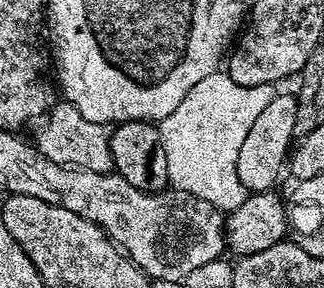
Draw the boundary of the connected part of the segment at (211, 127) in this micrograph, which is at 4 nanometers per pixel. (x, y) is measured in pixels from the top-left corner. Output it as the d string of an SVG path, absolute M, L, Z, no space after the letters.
M224 70L210 74L210 78L202 78L202 82L198 82L198 86L194 86L194 90L190 90L190 94L182 98L180 105L158 124L162 134L162 147L166 149L169 185L175 191L194 194L194 198L210 202L225 214L242 206L242 202L250 195L236 173L242 141L246 139L246 134L250 134L250 126L254 126L258 114L262 114L262 110L266 110L268 103L277 95L277 89L271 84L238 86L238 82L234 82L234 78L230 78Z

